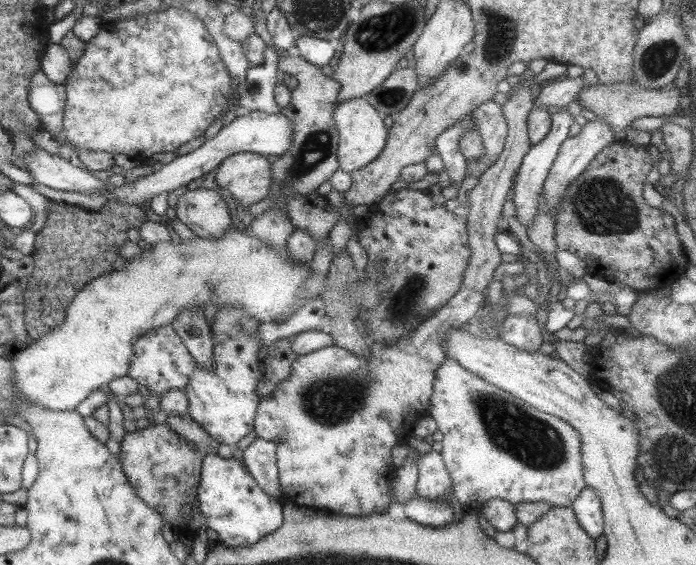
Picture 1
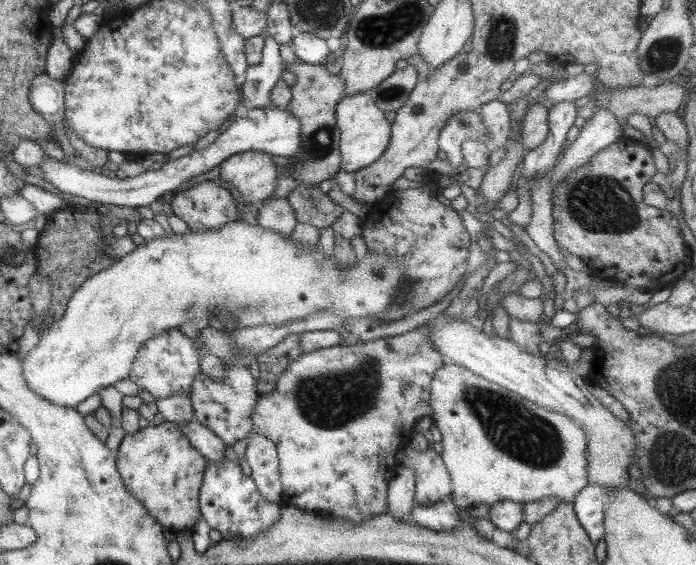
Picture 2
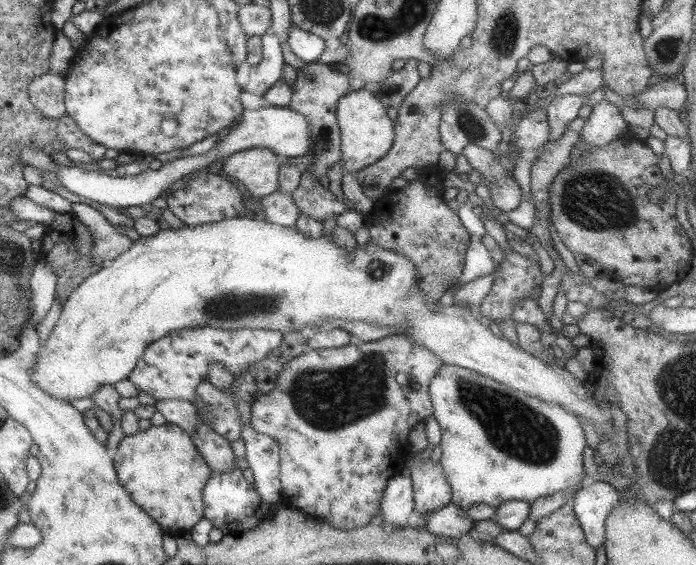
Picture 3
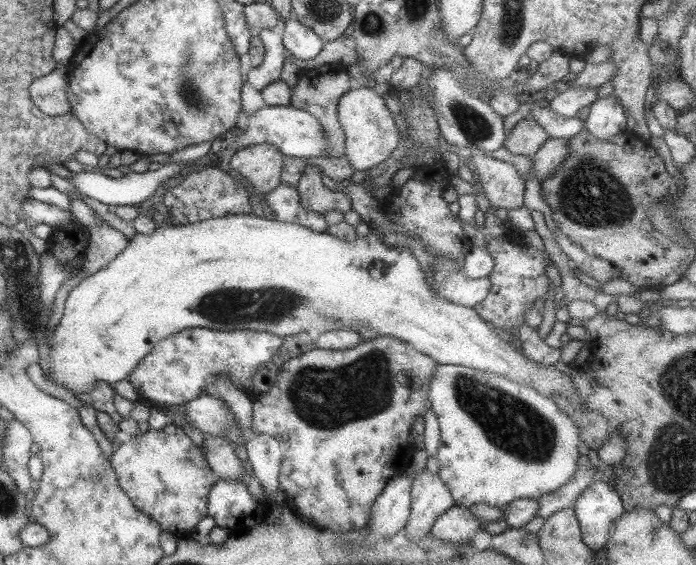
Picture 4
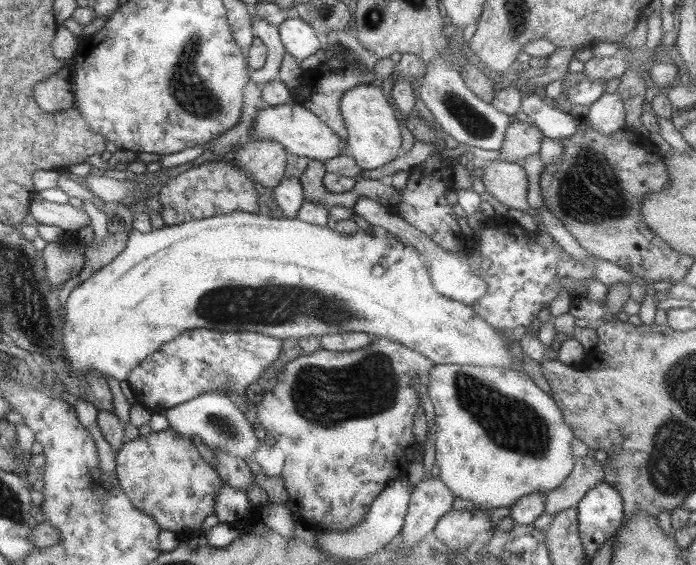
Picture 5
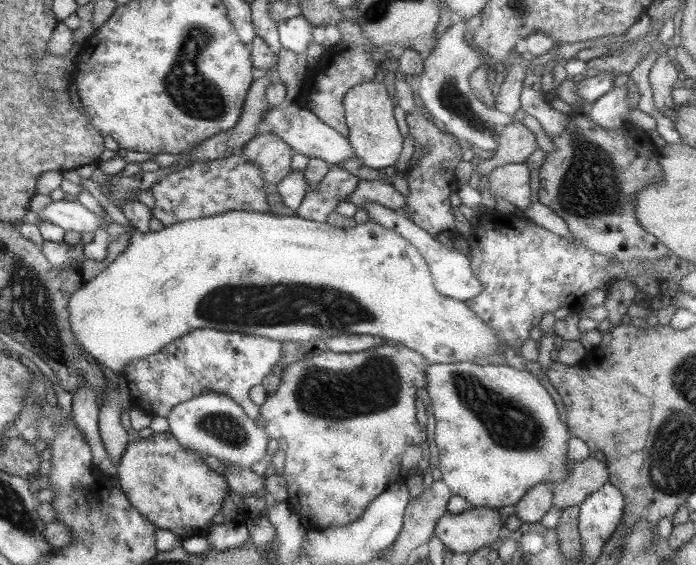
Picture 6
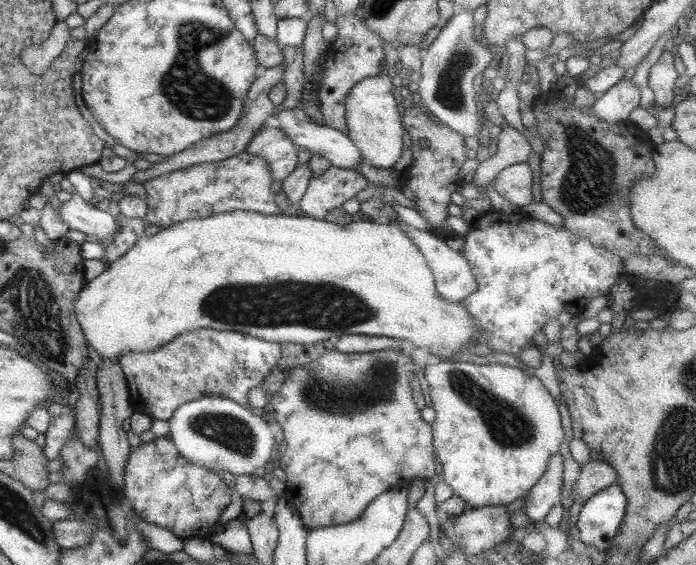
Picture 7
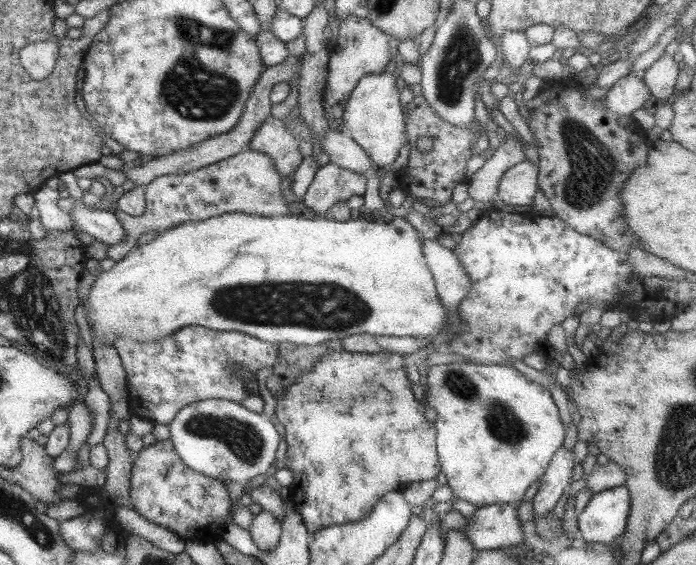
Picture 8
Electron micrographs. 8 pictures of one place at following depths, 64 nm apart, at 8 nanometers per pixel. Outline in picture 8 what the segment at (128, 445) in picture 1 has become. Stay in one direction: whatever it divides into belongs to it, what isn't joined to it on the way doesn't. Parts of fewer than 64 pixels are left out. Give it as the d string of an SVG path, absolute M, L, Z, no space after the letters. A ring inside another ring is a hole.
M170 439L143 447L133 459L130 502L137 514L170 530L184 542L217 543L231 519L233 500L220 479L198 473L184 464Z

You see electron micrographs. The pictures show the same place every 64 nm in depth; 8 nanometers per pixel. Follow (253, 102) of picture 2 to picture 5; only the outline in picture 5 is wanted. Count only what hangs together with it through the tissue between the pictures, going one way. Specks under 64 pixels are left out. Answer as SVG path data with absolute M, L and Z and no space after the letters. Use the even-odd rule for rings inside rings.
M254 18L253 30L255 37L266 46L267 58L263 68L249 74L249 80L262 87L265 83L274 81L279 77L280 66L286 51L281 42L279 26L270 24L264 18Z

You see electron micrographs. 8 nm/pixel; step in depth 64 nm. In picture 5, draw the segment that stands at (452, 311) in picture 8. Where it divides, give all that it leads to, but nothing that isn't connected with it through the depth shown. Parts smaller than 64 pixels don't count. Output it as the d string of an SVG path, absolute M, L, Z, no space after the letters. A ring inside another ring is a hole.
M358 197L353 210L355 214L362 216L368 224L385 228L387 232L392 232L394 236L400 237L414 246L421 255L424 255L431 274L431 284L442 296L470 305L486 294L488 285L482 280L482 277L471 272L468 256L460 253L454 254L454 252L448 252L448 250L440 248L436 242L432 242L423 232L420 232L414 226L410 226L406 220L402 220L400 216L390 212L386 206L376 202L375 199Z

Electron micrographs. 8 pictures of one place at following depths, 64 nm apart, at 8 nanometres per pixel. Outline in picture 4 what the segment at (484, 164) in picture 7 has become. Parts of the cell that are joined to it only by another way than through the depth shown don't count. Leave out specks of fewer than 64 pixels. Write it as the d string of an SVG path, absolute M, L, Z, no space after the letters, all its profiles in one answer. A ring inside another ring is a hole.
M526 114L507 134L503 144L513 155L532 158L549 139L548 132L534 118Z

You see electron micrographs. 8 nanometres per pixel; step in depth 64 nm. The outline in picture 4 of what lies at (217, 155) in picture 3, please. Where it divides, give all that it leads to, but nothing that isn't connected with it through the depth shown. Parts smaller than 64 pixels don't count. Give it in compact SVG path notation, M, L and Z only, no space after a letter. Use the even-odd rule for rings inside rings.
M291 105L266 106L247 119L248 127L235 133L236 141L233 142L238 150L254 144L271 144L276 146L285 156L294 156L294 158L324 156L326 153L328 138L326 138L323 128L319 126L319 121L314 115L304 110L299 110ZM167 162L166 164L162 164L158 170L148 170L147 172L142 172L142 174L132 171L128 175L124 175L123 178L110 178L110 176L101 174L98 170L93 172L83 171L78 172L78 174L72 173L71 178L68 180L74 185L76 193L90 196L90 198L94 198L94 200L98 200L102 204L112 204L112 206L143 205L145 200L150 199L156 193L157 188L165 185L165 182L181 173L186 166L190 166L190 163Z

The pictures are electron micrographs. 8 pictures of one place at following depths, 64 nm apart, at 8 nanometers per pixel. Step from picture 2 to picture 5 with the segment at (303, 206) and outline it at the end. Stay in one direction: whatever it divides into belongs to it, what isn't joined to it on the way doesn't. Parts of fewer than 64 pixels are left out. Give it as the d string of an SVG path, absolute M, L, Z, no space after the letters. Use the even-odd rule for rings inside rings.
M312 160L308 163L305 172L299 179L304 192L305 200L328 208L335 204L343 205L344 208L353 208L358 197L368 197L384 206L394 206L402 201L401 192L392 186L384 186L379 180L359 179L356 189L350 193L331 194L323 186L324 176L327 174L322 161Z

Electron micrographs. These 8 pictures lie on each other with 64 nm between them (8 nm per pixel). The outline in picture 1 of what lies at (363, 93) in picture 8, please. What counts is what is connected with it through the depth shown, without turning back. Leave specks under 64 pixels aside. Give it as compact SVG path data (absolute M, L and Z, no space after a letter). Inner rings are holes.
M364 97L342 102L335 108L333 120L339 132L338 162L340 169L351 174L353 170L361 169L376 160L386 146L389 135L389 129L386 128L383 119Z

